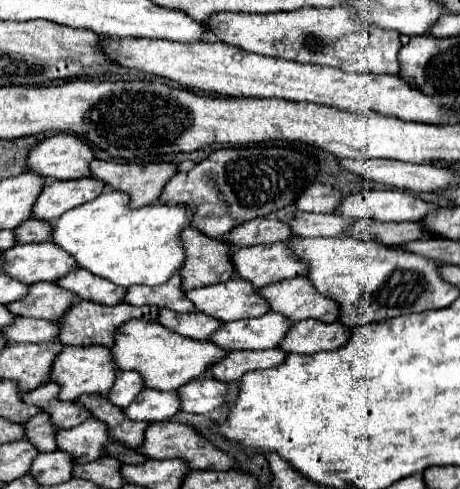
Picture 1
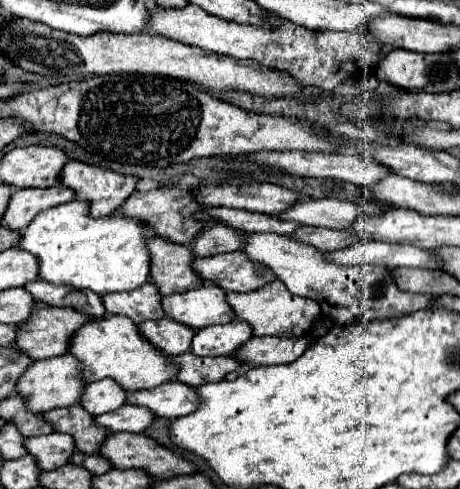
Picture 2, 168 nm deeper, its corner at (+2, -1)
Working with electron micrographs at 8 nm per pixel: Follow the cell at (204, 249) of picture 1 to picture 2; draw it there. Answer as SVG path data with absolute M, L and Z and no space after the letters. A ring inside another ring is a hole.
M157 235L145 239L149 257L151 257L151 275L149 281L157 285L161 295L173 295L189 289L197 289L203 281L189 267L193 253L189 247L175 245Z

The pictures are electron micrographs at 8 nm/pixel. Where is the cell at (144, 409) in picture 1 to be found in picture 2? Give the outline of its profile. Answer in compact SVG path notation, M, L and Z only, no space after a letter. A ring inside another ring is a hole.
M121 405L117 411L95 417L95 425L107 429L109 433L143 433L153 423L153 413L145 407Z

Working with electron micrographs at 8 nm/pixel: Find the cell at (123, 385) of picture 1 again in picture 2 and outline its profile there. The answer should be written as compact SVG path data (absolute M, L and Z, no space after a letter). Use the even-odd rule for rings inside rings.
M101 379L95 383L87 383L83 387L79 405L89 411L89 415L103 415L119 409L125 403L125 391L113 379Z

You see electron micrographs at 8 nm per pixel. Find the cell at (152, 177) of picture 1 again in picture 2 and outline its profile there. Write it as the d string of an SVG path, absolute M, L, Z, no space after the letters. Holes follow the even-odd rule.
M67 161L65 167L59 171L59 181L75 193L75 199L89 203L91 217L107 217L111 215L133 191L135 191L135 177L113 173L103 167L93 167L81 161Z

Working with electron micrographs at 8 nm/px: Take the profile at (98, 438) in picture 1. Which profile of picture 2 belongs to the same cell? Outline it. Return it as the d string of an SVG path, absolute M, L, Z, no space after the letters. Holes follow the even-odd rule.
M65 433L29 437L29 439L25 439L25 449L35 459L37 467L41 467L41 471L53 471L57 467L67 465L69 457L75 451L73 437L69 437Z

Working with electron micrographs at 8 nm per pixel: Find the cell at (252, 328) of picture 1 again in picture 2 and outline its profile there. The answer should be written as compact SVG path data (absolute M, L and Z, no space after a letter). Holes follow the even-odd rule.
M231 321L225 325L213 325L203 327L193 335L191 341L191 353L197 357L219 357L219 355L231 355L241 343L249 341L251 327L249 323Z

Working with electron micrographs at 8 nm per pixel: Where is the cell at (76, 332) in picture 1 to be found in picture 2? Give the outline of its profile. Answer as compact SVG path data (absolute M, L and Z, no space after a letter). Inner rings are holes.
M37 307L33 309L33 315L29 317L29 323L21 323L17 327L17 339L13 343L13 347L17 347L21 353L25 353L29 359L49 359L49 357L57 357L57 355L63 355L67 353L67 345L69 345L69 339L71 335L85 323L89 321L91 317L71 309L71 307Z

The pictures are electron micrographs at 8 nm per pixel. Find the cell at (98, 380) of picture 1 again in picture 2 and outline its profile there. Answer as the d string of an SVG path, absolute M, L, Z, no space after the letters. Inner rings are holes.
M69 353L61 357L51 357L43 361L33 361L31 367L17 379L17 395L23 397L27 411L31 413L45 413L57 407L71 407L77 403L85 383L81 383L81 367L77 365L77 359Z

